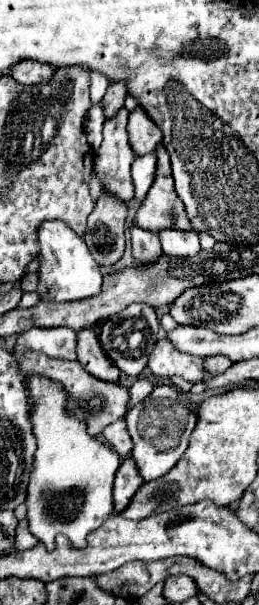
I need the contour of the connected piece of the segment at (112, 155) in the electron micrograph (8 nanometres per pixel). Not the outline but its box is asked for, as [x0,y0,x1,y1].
[94,107,136,203]

